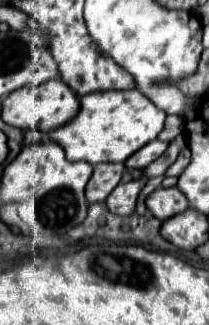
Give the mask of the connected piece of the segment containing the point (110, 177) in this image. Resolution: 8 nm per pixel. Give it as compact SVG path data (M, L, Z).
M100 163L94 167L94 175L86 187L86 199L90 203L104 201L112 189L120 183L124 173L124 163Z

